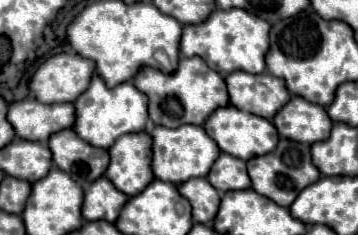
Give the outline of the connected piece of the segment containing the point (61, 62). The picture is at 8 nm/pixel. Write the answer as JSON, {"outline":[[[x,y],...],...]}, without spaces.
{"outline":[[[76,52],[54,54],[32,76],[30,90],[44,104],[74,102],[76,96],[88,88],[94,70],[94,60],[82,58]]]}

